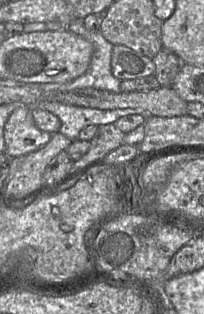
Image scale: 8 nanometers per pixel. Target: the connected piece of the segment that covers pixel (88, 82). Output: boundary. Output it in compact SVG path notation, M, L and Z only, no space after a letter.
M76 18L67 27L93 44L93 54L87 71L72 81L65 83L38 84L43 92L68 92L82 88L96 88L114 93L121 91L121 80L113 76L111 71L111 52L113 44L108 42L100 31L89 31L83 24L83 19Z

